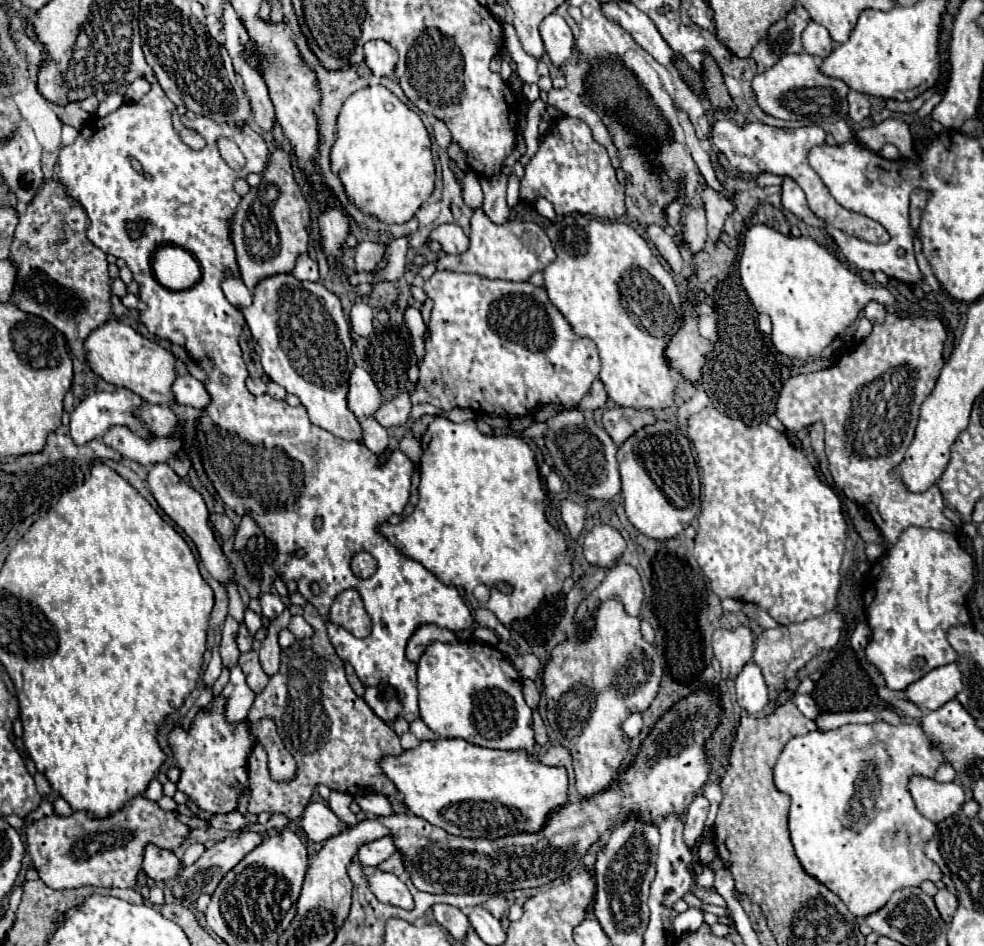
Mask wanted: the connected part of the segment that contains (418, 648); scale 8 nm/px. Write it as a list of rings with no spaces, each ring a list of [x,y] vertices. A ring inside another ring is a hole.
[[[427,625],[427,627],[419,627],[419,631],[415,631],[415,635],[411,637],[409,645],[407,645],[407,659],[409,661],[419,661],[419,657],[423,655],[423,651],[431,645],[431,643],[459,643],[459,637],[449,631],[449,629],[441,629],[435,625]]]

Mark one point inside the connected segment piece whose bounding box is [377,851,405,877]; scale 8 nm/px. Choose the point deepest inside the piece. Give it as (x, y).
(394, 865)

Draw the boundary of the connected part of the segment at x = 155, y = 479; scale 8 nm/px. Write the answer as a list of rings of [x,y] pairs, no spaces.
[[[167,463],[153,465],[153,469],[147,475],[147,485],[149,485],[155,501],[159,503],[159,507],[191,537],[191,541],[199,549],[199,557],[201,557],[201,563],[205,565],[205,569],[217,581],[221,581],[221,583],[225,583],[229,577],[233,577],[233,567],[227,561],[227,557],[223,555],[223,551],[221,551],[219,543],[215,541],[215,535],[213,535],[213,531],[209,527],[209,513],[207,513],[207,507],[205,507],[203,497],[195,489],[191,489],[189,485],[185,485]]]

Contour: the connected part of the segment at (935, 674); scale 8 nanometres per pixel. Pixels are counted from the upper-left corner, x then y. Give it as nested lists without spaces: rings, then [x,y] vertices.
[[[955,663],[937,667],[913,681],[903,693],[923,711],[935,711],[961,691],[961,673]]]

